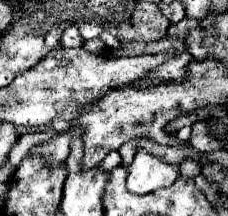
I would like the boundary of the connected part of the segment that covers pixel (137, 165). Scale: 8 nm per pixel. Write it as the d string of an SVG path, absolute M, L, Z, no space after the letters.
M135 153L135 159L129 167L127 189L135 195L153 193L159 187L171 185L179 177L179 167L167 165L149 153Z

